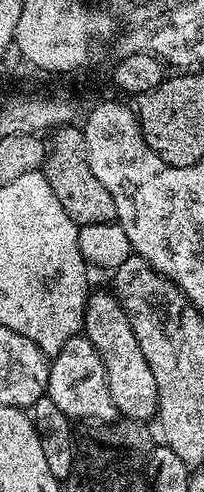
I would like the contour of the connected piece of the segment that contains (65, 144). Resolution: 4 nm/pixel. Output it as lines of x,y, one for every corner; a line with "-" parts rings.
61,126
49,136
44,164
48,185
56,193
56,198
63,205
65,212
77,224
113,223
118,217
116,201
112,201
112,193
108,193
108,189
104,189
104,185
96,178
96,173
92,173
83,128
74,126

